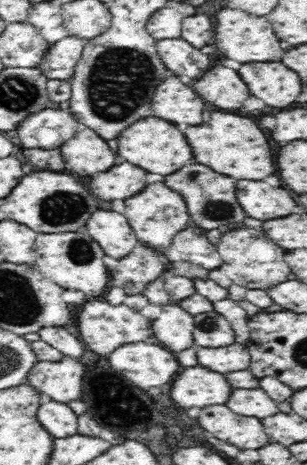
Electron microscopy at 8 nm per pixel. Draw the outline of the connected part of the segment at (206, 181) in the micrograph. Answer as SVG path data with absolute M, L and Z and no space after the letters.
M185 165L183 169L167 175L162 181L169 189L183 196L190 221L203 231L226 230L232 228L233 223L241 223L245 219L245 213L235 199L235 181L231 177L223 177L221 173L215 173L203 165Z

